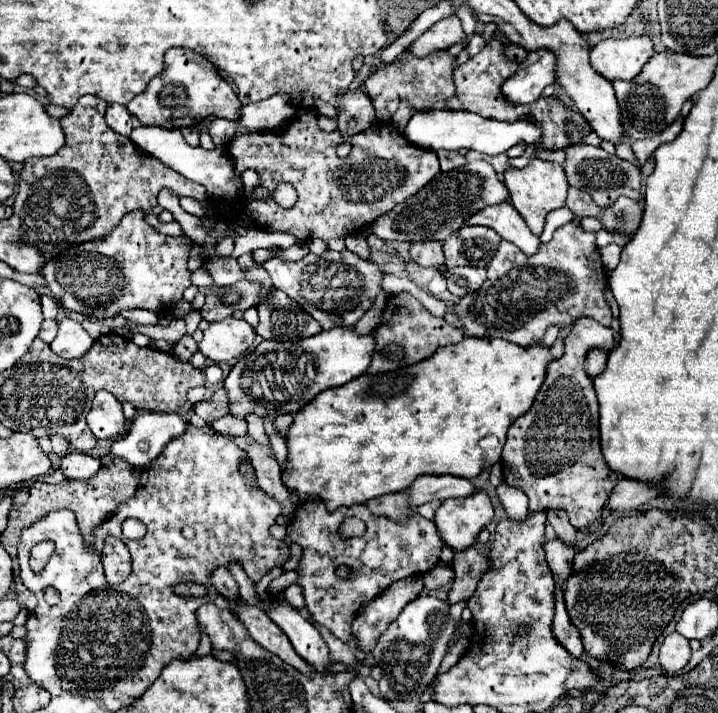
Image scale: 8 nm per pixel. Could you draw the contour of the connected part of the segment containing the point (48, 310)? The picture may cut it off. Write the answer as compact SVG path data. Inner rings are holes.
M41 295L41 305L43 305L43 317L45 319L55 319L59 317L59 305L53 297L49 295Z

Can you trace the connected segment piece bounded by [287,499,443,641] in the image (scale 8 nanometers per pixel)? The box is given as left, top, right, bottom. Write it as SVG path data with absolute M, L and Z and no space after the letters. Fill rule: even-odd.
M309 499L303 501L291 523L287 525L287 537L303 547L303 557L297 567L299 579L297 583L303 587L305 605L311 613L313 621L325 625L335 637L341 641L347 641L351 635L351 621L357 613L357 609L377 597L377 593L385 591L393 581L405 579L409 575L421 575L429 571L437 561L443 547L443 541L437 533L437 527L433 521L419 515L417 509L411 509L407 521L391 521L385 517L373 517L365 505L351 505L351 507L339 507L337 511L329 511L325 501L321 499ZM341 517L359 517L367 523L367 533L363 537L353 537L355 541L345 541L339 533ZM335 543L337 543L337 559L335 559ZM333 563L347 563L355 565L355 577L353 579L339 579L335 575Z

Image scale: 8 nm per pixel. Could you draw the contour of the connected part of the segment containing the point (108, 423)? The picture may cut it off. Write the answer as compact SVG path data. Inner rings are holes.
M99 391L87 413L87 425L97 439L119 439L125 435L125 417L121 403L109 393Z

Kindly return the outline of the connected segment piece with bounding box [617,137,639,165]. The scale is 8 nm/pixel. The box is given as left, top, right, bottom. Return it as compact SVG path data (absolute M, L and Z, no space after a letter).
M625 137L623 143L617 143L617 155L619 155L621 159L627 159L627 161L633 161L635 165L639 165L639 163L635 161L635 157L633 157L633 151L631 151L631 139L629 139L629 137Z

